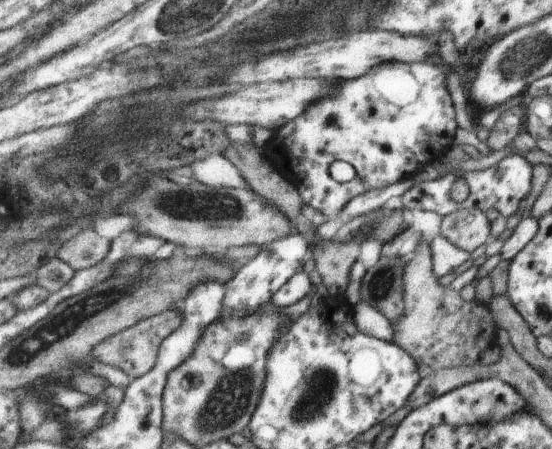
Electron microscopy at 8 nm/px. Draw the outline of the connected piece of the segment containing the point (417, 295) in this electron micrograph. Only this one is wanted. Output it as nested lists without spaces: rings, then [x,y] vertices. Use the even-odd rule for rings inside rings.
[[[418,242],[420,248],[415,251],[414,257],[404,266],[405,312],[397,323],[393,324],[395,333],[393,342],[408,351],[420,367],[422,377],[428,377],[438,369],[473,365],[479,352],[491,342],[493,338],[493,321],[489,312],[483,306],[477,306],[475,300],[463,301],[459,293],[451,290],[449,285],[441,286],[434,270],[431,242]]]

